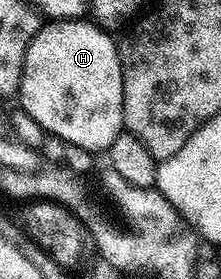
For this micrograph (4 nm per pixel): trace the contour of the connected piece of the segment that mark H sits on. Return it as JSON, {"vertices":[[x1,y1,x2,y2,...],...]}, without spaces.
{"vertices":[[64,20,64,21,48,21,46,24,40,25,37,36,33,36,33,40,29,44,29,48,25,52,25,64,23,65,23,75,21,76,21,84,17,95,18,105,40,125,40,128,48,135,55,135,61,140,69,144,75,144,77,148,83,148,92,152,106,152,113,144,113,140,117,140,117,136,124,133,124,124,122,118,122,68,119,59,119,47,116,39,110,38,108,31,104,27,96,24,91,20]]}

